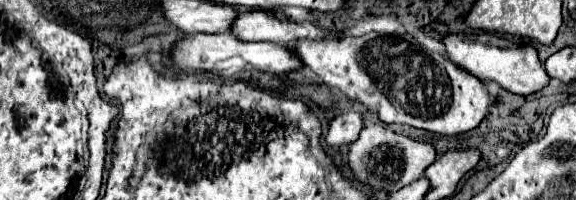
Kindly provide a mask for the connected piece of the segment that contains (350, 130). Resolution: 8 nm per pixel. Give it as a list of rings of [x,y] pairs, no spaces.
[[[347,111],[339,117],[335,117],[331,123],[329,123],[329,131],[327,131],[327,145],[335,145],[335,147],[341,147],[341,145],[349,145],[351,141],[355,141],[359,137],[359,131],[363,127],[363,121],[361,121],[361,113],[357,111]]]

